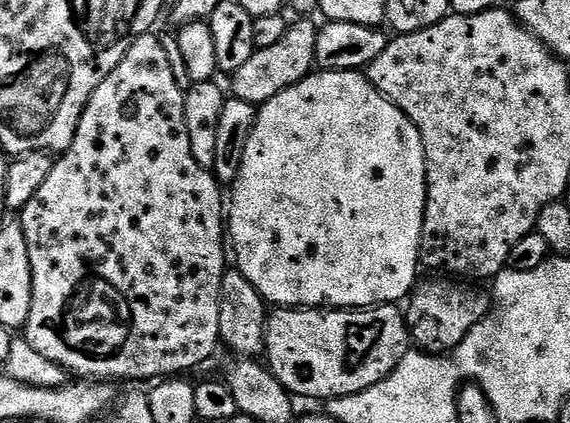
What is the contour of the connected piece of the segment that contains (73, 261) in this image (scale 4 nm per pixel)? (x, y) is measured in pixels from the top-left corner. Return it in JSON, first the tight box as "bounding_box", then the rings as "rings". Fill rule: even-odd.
{"bounding_box":[20,33,228,381],"rings":[[[154,33],[140,36],[132,49],[124,53],[124,61],[120,61],[120,65],[116,65],[116,69],[112,69],[104,81],[100,81],[100,89],[92,93],[80,117],[72,145],[57,156],[52,173],[48,173],[48,181],[40,185],[36,197],[32,197],[32,201],[28,201],[28,205],[24,205],[20,212],[24,241],[28,241],[28,261],[32,261],[32,313],[28,313],[24,337],[32,349],[48,357],[48,361],[56,361],[67,372],[74,374],[75,371],[78,374],[75,376],[90,381],[158,381],[163,377],[178,377],[208,362],[214,350],[220,347],[221,279],[228,270],[228,251],[224,246],[224,191],[213,174],[207,168],[196,165],[196,157],[192,157],[192,145],[188,145],[188,125],[184,117],[184,87],[178,84],[179,72],[175,60],[172,55],[170,60],[165,45],[156,36]]]}

